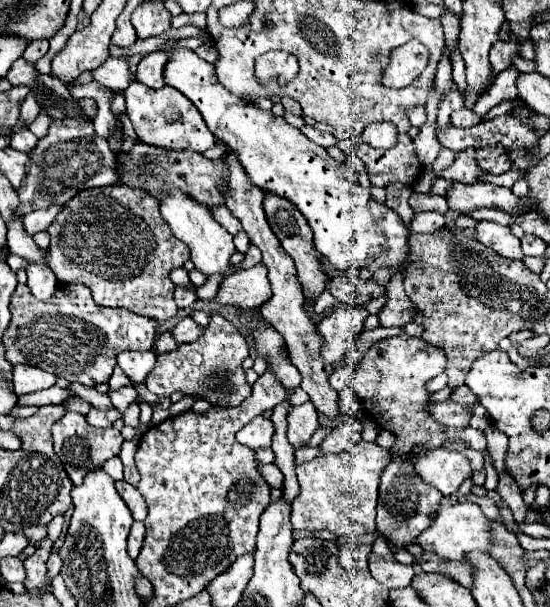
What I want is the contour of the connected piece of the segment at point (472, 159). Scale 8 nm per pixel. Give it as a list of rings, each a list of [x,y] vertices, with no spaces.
[[[466,149],[462,153],[456,155],[456,161],[452,167],[448,167],[442,177],[444,179],[456,179],[462,183],[478,183],[482,181],[482,177],[486,175],[486,171],[478,165],[476,161],[476,151],[474,149]]]

